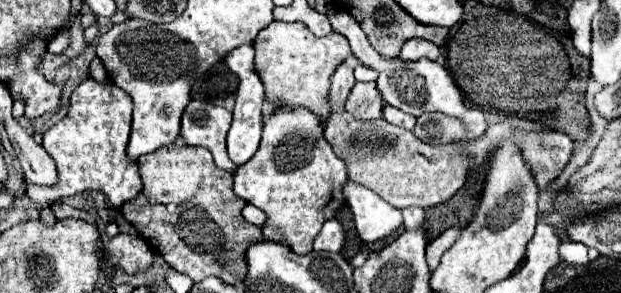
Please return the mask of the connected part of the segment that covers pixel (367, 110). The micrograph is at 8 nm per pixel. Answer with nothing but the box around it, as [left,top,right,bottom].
[346,83,382,119]

